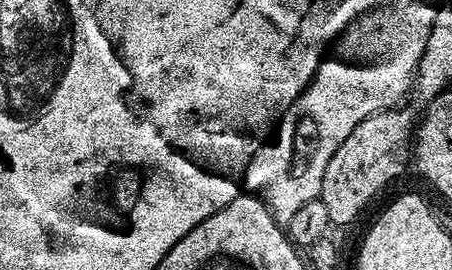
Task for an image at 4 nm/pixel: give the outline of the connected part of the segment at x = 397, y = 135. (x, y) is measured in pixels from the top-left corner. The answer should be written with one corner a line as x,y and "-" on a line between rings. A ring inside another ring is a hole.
394,107
382,109
381,112
370,115
363,119
361,123
344,139
339,147
339,151
335,151
335,155
331,155
331,163
327,163
327,171
323,175
323,187
321,188
321,201
327,203
327,211
331,211
331,219
337,217
333,225
337,227
345,227
348,221
353,221
361,213
361,208
384,187
388,181
393,181
405,169
405,164
410,164
411,150
415,145
415,137
412,132
401,129
408,119
409,113
405,107

